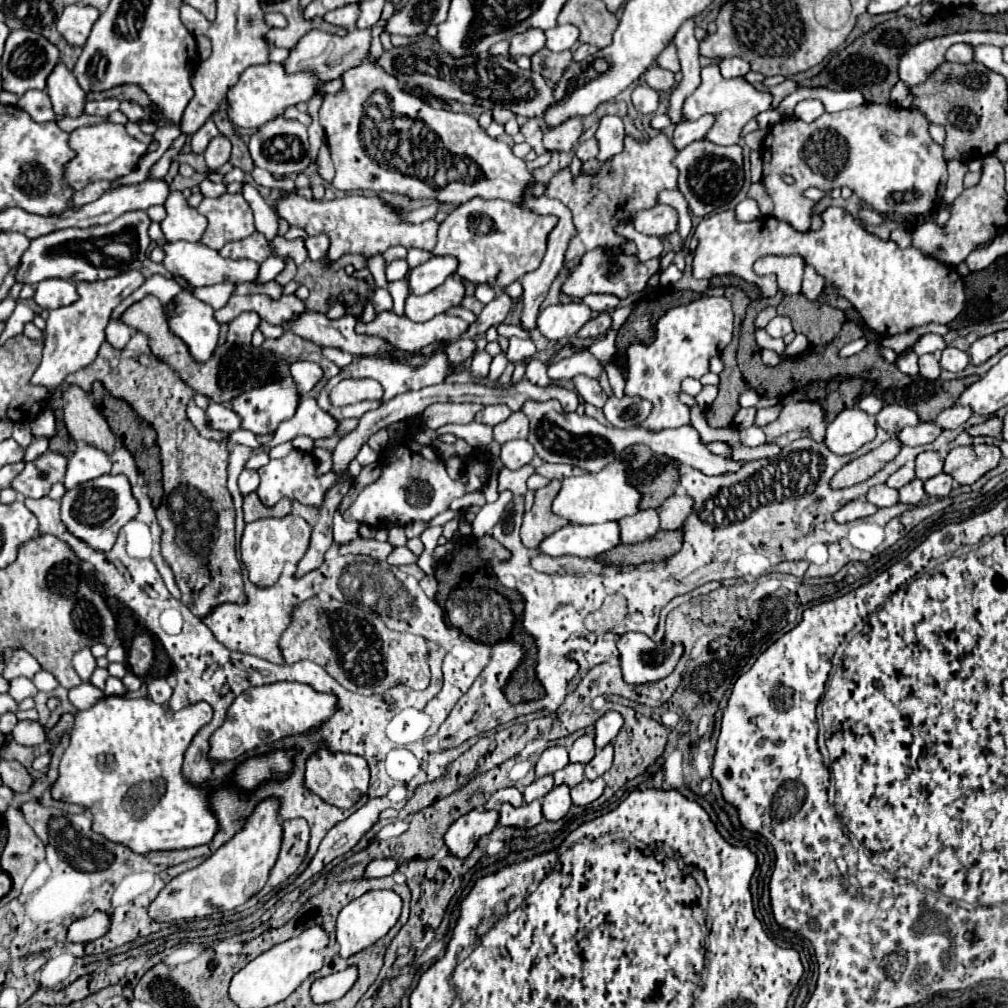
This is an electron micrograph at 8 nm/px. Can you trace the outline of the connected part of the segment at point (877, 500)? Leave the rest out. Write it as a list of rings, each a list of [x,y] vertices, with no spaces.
[[[874,485],[866,497],[876,507],[892,507],[898,503],[898,491],[890,489],[888,485]]]

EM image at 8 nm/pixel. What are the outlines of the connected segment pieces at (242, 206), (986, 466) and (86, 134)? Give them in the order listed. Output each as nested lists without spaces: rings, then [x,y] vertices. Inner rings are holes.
[[[224,193],[218,199],[204,197],[198,205],[198,213],[208,219],[206,235],[202,235],[200,243],[216,251],[226,243],[242,241],[254,231],[252,209],[242,193]]]
[[[970,445],[956,447],[944,461],[944,473],[948,473],[958,485],[972,485],[984,473],[994,469],[1002,459],[996,445]]]
[[[108,121],[72,131],[70,133],[70,147],[78,153],[76,159],[72,159],[66,165],[66,179],[74,191],[86,187],[92,181],[100,181],[100,179],[112,181],[112,179],[128,175],[136,167],[140,157],[144,157],[148,153],[148,145],[130,137],[126,133],[124,125],[116,125],[116,123],[108,123]]]

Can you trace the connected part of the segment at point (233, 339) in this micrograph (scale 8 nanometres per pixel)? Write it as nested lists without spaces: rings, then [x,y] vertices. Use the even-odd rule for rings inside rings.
[[[244,311],[242,315],[238,315],[234,321],[228,323],[228,343],[238,343],[238,345],[248,345],[252,339],[254,329],[258,327],[260,317],[254,311]]]

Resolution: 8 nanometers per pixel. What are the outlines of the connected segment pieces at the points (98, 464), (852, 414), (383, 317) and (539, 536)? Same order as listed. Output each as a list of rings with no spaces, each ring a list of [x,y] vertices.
[[[78,443],[76,453],[68,459],[68,469],[64,477],[66,489],[72,489],[80,483],[96,479],[100,475],[110,473],[112,461],[110,455],[90,443]]]
[[[852,407],[842,411],[826,429],[824,443],[836,455],[848,455],[876,437],[876,421],[866,411]]]
[[[392,311],[378,313],[378,317],[372,323],[358,323],[356,331],[366,335],[378,335],[388,339],[394,347],[404,351],[420,351],[426,345],[434,341],[450,341],[458,339],[462,333],[466,333],[468,323],[460,317],[450,315],[436,315],[430,321],[414,323],[408,317],[398,317]]]
[[[558,479],[550,481],[546,487],[536,491],[534,507],[524,515],[524,523],[522,523],[522,531],[520,531],[522,543],[526,547],[538,547],[538,543],[542,543],[542,539],[546,539],[554,531],[570,525],[566,519],[552,513],[552,501],[558,491],[560,491]]]

